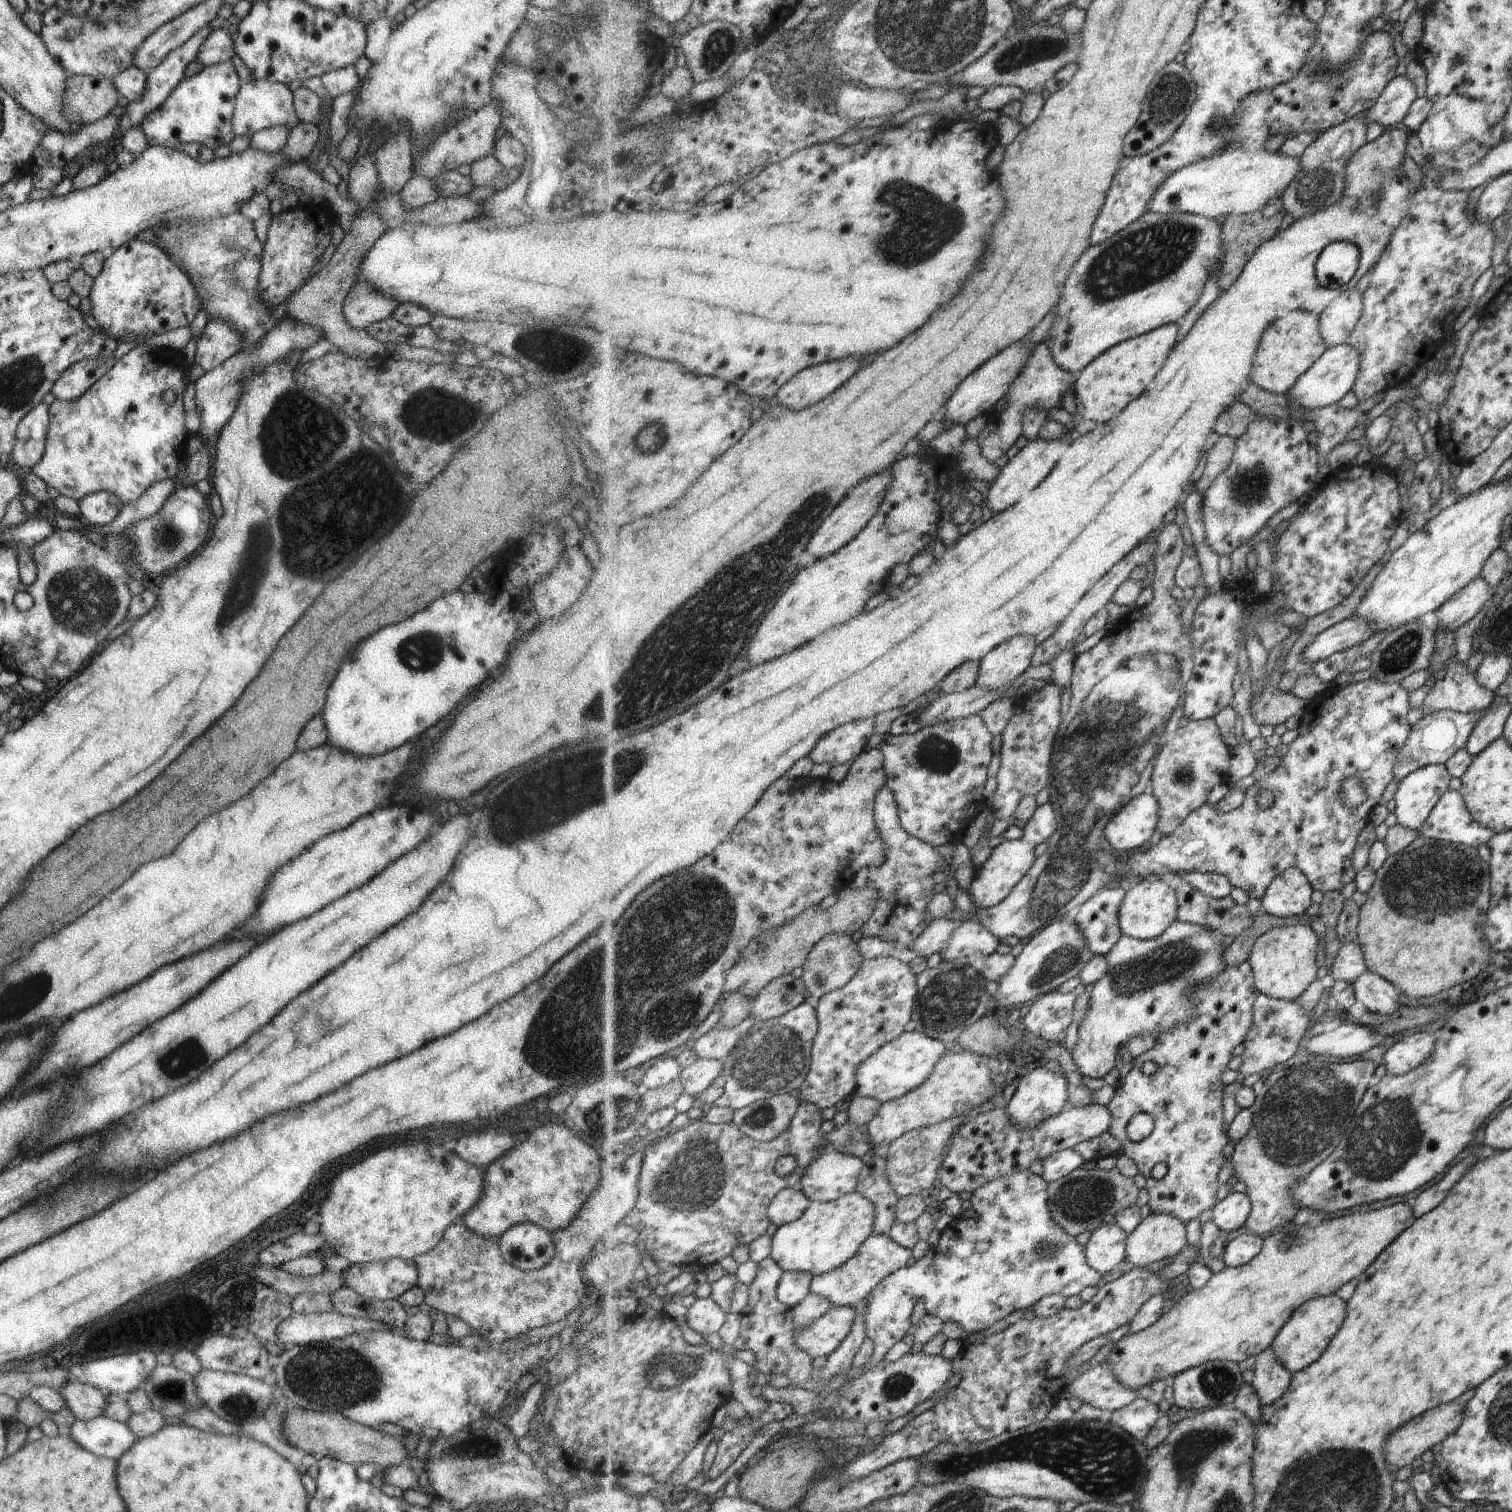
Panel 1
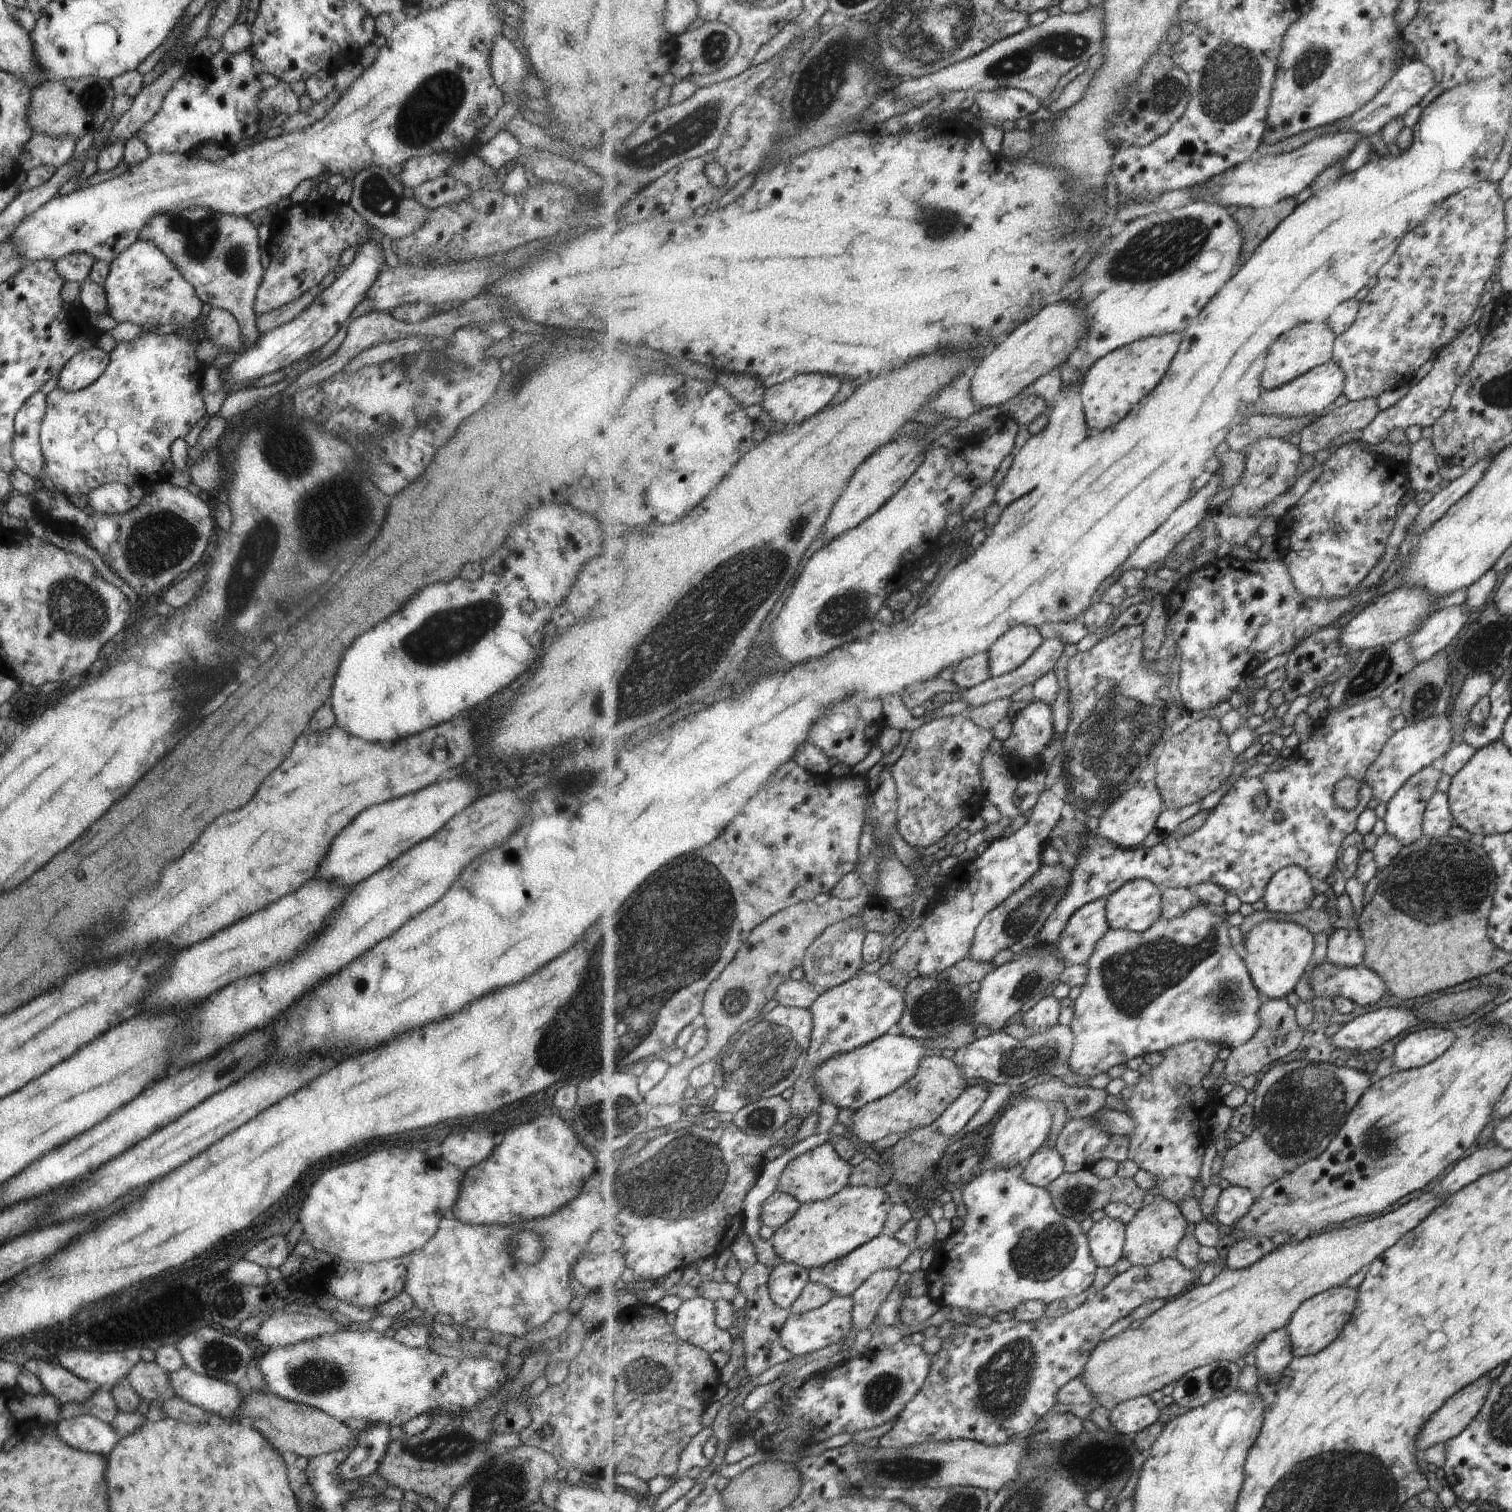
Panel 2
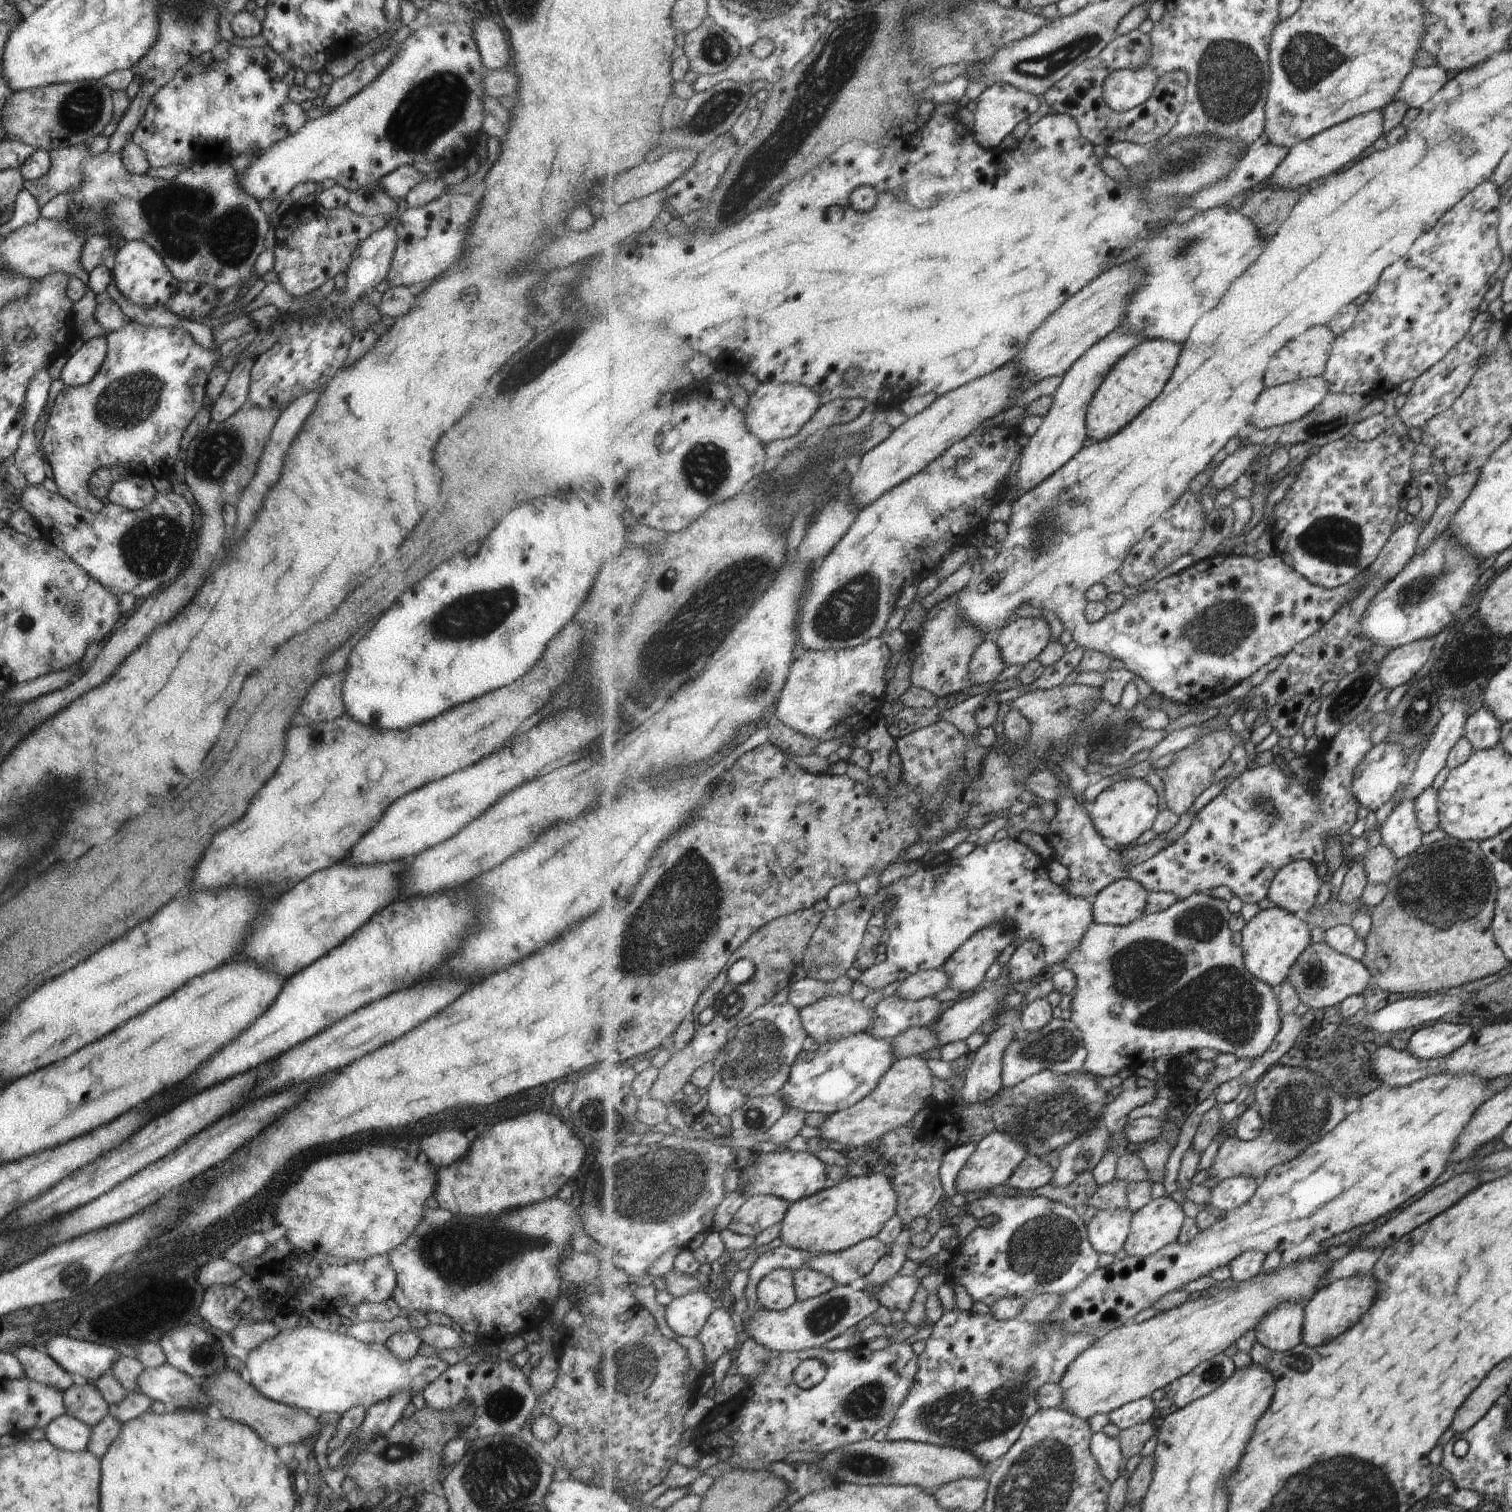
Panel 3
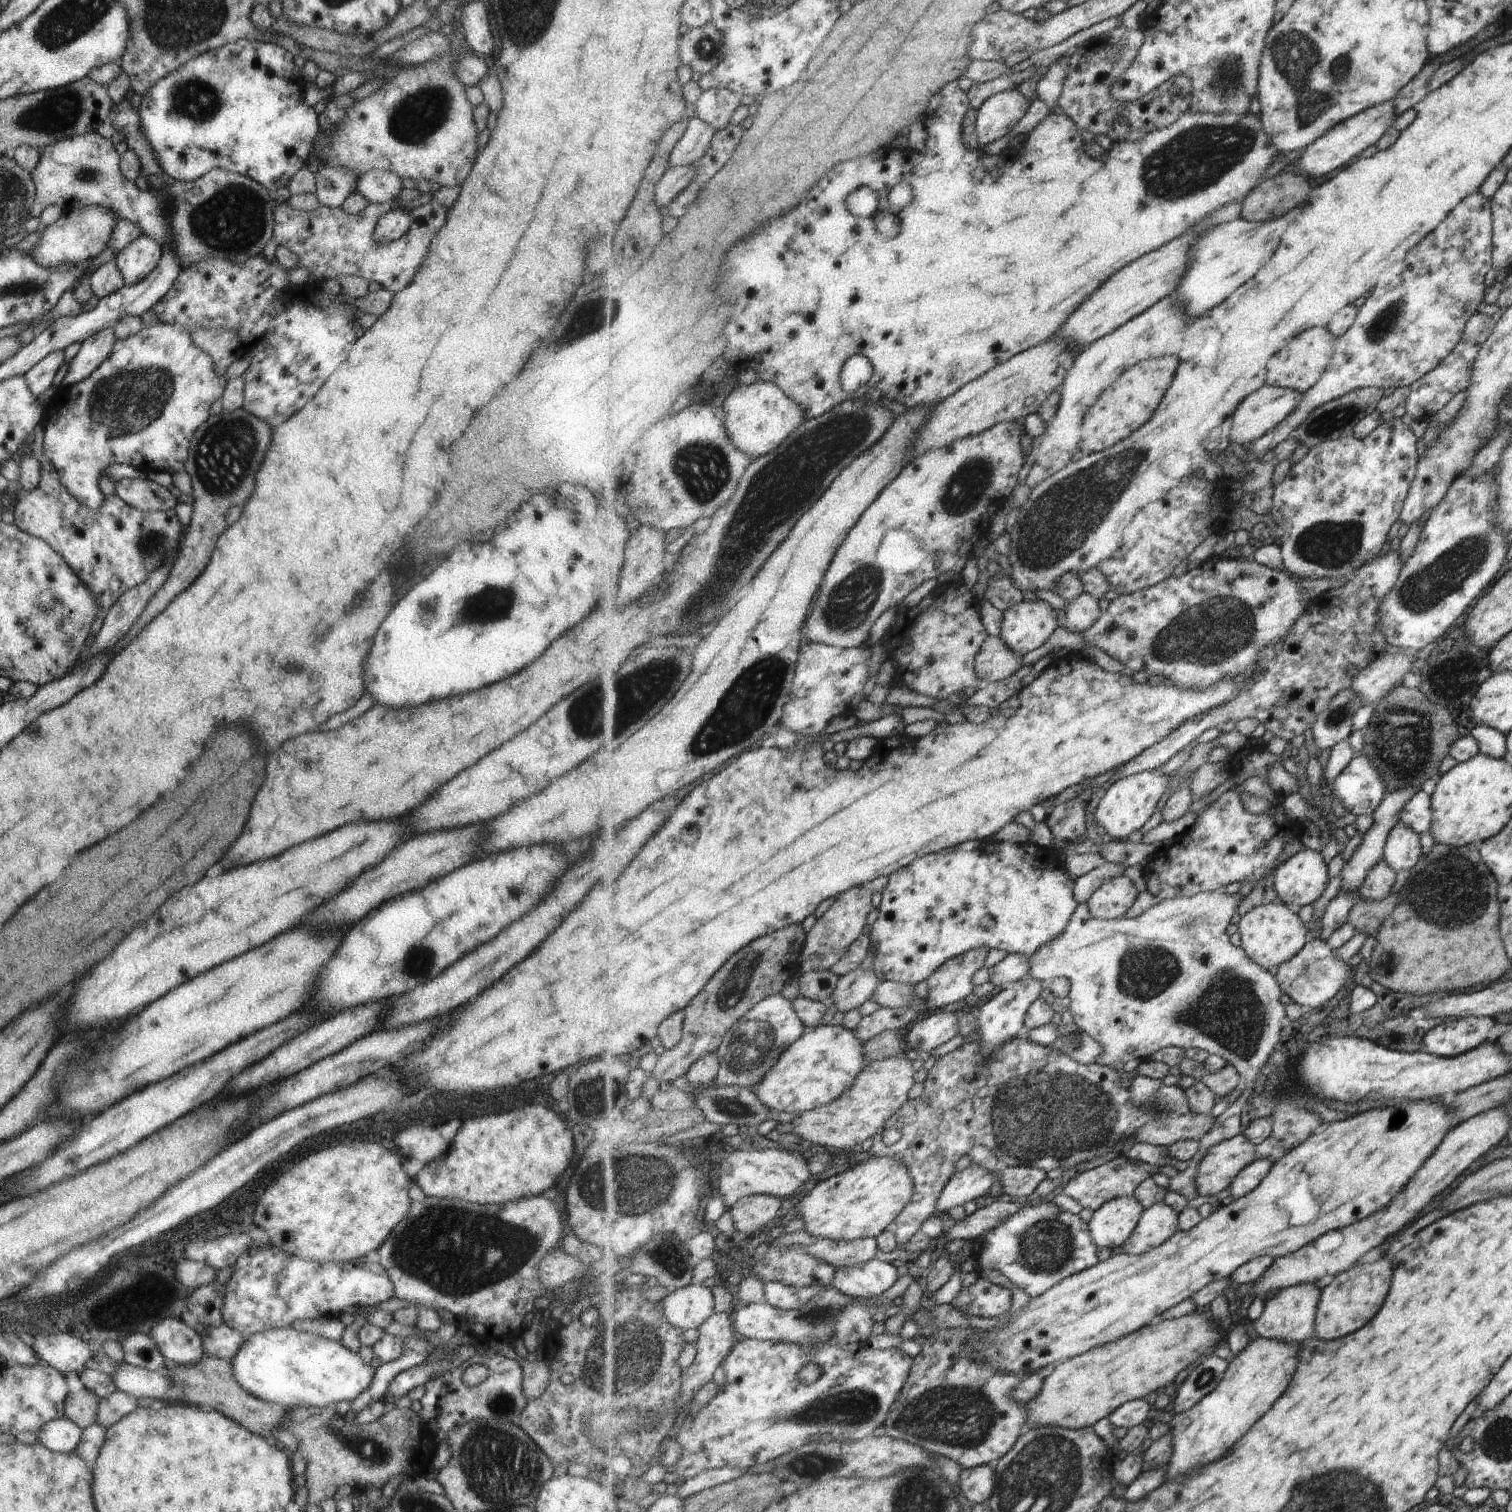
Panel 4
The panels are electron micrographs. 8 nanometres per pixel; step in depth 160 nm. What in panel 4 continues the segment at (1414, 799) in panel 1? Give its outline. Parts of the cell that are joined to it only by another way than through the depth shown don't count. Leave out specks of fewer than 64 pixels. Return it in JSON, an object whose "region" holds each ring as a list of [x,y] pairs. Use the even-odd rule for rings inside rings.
{"region":[[[1399,822],[1388,836],[1384,848],[1386,863],[1395,871],[1411,870],[1422,856],[1419,834]]]}

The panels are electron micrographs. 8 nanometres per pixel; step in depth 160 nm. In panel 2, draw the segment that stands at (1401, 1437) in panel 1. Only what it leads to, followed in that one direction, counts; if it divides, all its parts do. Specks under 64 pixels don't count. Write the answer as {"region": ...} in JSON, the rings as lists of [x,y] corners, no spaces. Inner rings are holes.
{"region":[[[1494,1374],[1480,1376],[1473,1384],[1465,1386],[1437,1409],[1429,1418],[1429,1421],[1422,1426],[1422,1433],[1419,1437],[1421,1450],[1434,1445],[1436,1442],[1445,1442],[1456,1437],[1475,1418],[1481,1408],[1486,1394],[1490,1389]]]}

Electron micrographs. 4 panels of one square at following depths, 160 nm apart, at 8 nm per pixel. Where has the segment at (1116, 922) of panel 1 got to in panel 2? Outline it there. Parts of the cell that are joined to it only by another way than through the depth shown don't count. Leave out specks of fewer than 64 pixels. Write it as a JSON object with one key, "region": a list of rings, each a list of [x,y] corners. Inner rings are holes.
{"region":[[[1097,899],[1079,909],[1066,924],[1057,948],[1069,965],[1090,961],[1094,950],[1110,929],[1107,920],[1107,899]]]}

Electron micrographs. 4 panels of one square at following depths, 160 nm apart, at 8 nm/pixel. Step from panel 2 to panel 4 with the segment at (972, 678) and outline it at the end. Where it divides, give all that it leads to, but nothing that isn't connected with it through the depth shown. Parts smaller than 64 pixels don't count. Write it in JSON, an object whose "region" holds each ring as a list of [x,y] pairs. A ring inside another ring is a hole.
{"region":[[[1001,634],[989,635],[976,658],[977,674],[989,683],[1004,681],[1022,667],[1022,657],[1005,642]]]}

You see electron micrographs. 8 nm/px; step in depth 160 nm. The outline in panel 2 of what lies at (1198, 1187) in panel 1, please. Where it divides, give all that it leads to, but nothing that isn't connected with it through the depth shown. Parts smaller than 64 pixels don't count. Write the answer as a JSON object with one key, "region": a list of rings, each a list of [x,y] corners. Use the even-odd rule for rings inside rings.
{"region":[[[1189,1041],[1171,1047],[1161,1055],[1163,1060],[1158,1066],[1151,1068],[1149,1074],[1141,1076],[1134,1086],[1125,1086],[1119,1094],[1128,1106],[1127,1114],[1130,1114],[1136,1122],[1136,1129],[1129,1137],[1129,1159],[1137,1162],[1141,1169],[1152,1172],[1156,1176],[1160,1196],[1179,1206],[1181,1201],[1193,1195],[1193,1188],[1201,1176],[1203,1156],[1207,1152],[1211,1139],[1214,1138],[1211,1131],[1215,1109],[1222,1102],[1216,1094],[1207,1094],[1201,1082],[1205,1075],[1209,1074],[1209,1070],[1213,1069],[1221,1048],[1223,1048],[1222,1045],[1207,1041]]]}

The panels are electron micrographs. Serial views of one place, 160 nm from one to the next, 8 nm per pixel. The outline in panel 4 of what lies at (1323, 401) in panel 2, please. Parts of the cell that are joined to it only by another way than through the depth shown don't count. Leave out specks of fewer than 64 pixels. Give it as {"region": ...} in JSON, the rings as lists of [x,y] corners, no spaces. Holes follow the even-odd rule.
{"region":[[[1266,384],[1261,389],[1251,393],[1234,414],[1234,424],[1231,428],[1229,442],[1235,442],[1243,447],[1252,445],[1256,440],[1273,430],[1280,422],[1293,414],[1294,410],[1302,404],[1305,394],[1296,390],[1284,389]]]}

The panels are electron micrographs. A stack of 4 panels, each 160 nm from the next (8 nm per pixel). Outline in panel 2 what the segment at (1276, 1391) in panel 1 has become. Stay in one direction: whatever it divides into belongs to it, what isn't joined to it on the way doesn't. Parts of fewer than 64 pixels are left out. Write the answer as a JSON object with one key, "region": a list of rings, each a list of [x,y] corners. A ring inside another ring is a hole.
{"region":[[[1287,1327],[1269,1333],[1260,1341],[1254,1354],[1260,1376],[1267,1377],[1272,1383],[1277,1382],[1295,1357]]]}

